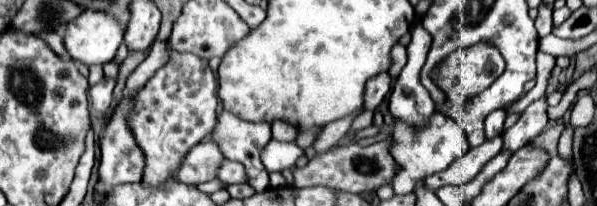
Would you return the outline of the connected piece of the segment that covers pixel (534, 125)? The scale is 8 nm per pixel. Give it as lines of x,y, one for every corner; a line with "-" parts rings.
543,96
537,102
533,102
531,106
527,106
527,110
519,116
515,126
511,126
503,134
503,150
517,152
533,136
543,132
547,122
549,122
549,118
547,118
547,102
545,102
545,96

